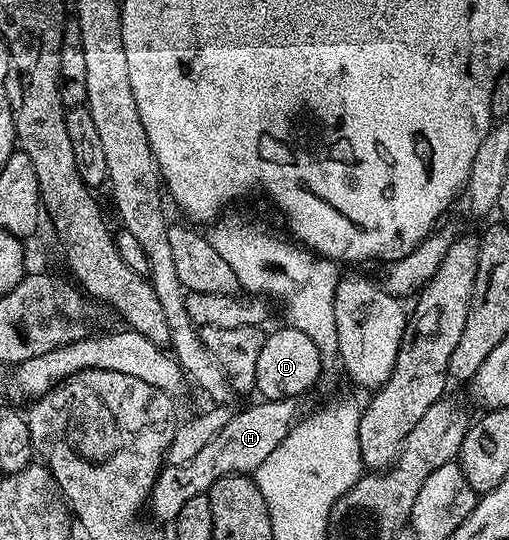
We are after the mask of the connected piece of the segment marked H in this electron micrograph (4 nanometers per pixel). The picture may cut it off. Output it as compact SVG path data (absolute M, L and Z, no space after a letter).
M289 397L283 401L262 399L257 403L259 405L250 405L231 415L228 423L224 423L217 435L202 450L196 451L192 459L175 465L163 464L148 502L148 509L154 512L155 522L174 522L176 515L180 515L180 507L184 507L184 503L188 503L188 499L195 495L209 494L216 479L237 473L253 474L260 463L264 463L264 459L268 459L268 455L272 455L272 451L284 441L294 422L299 420L299 402L295 398Z

